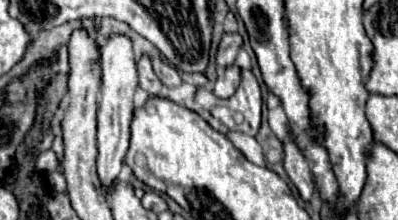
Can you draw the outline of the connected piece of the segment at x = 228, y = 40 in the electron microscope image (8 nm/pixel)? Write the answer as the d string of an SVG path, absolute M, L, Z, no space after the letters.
M225 34L219 42L217 54L215 54L215 64L217 68L227 68L235 64L237 50L241 48L241 36L239 34Z

